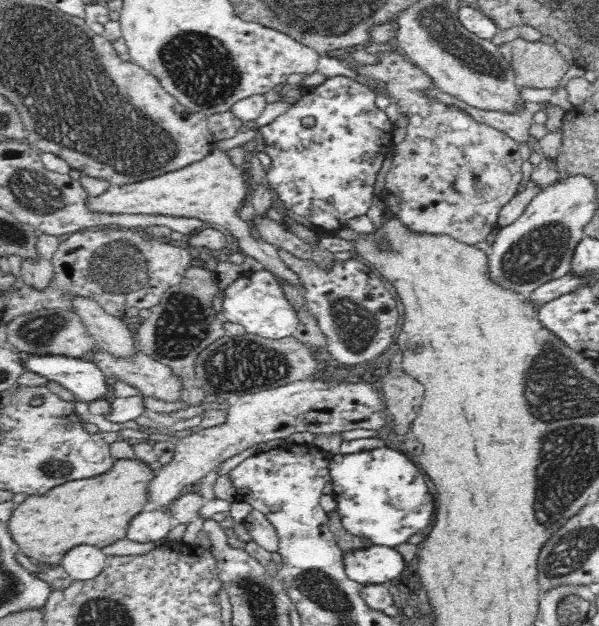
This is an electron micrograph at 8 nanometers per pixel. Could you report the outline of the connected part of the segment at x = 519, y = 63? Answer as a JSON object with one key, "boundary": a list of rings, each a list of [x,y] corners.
{"boundary":[[[515,38],[510,45],[510,64],[517,85],[534,89],[558,88],[571,60],[559,51],[557,44]]]}

